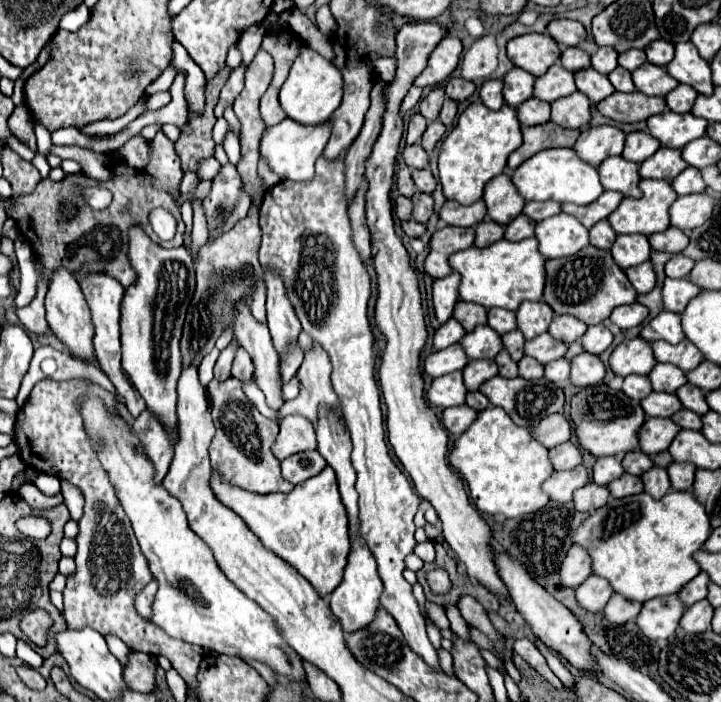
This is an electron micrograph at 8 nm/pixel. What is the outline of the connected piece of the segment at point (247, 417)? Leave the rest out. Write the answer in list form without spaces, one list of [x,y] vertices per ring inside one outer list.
[[[228,378],[226,382],[212,380],[208,384],[208,398],[216,426],[216,434],[210,444],[210,462],[212,468],[220,472],[222,480],[258,494],[290,492],[294,486],[282,478],[280,462],[272,454],[272,444],[278,436],[278,424],[254,408],[254,404],[244,396],[242,384],[236,378]]]

